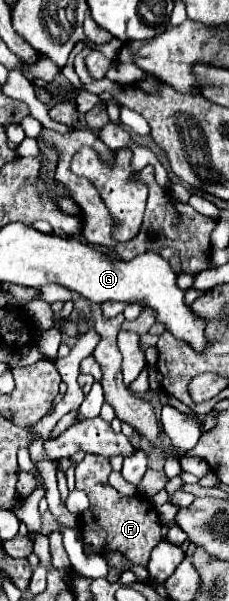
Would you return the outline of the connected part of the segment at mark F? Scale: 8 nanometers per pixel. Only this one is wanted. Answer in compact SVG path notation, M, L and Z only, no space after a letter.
M86 454L84 459L76 465L76 489L82 489L90 499L90 511L84 513L88 517L80 517L82 525L86 525L82 531L82 539L84 543L90 543L94 551L102 557L106 557L108 551L118 549L132 563L140 563L146 567L150 551L162 539L160 517L146 497L120 495L108 483L110 471L112 471L112 465L109 458L96 454Z

